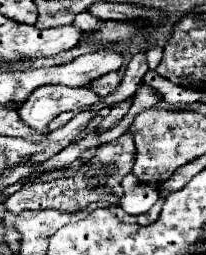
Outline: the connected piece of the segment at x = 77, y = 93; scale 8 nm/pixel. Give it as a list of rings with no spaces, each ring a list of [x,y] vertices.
[[[41,86],[19,108],[19,118],[35,132],[45,132],[49,122],[65,110],[85,110],[97,104],[101,98],[89,88],[67,86]]]

